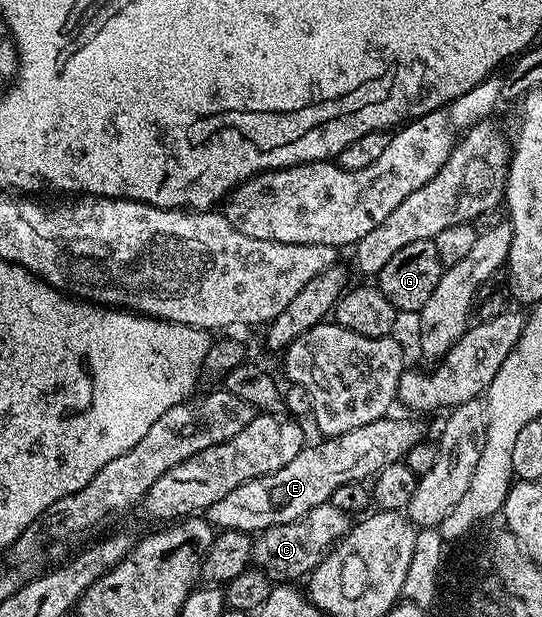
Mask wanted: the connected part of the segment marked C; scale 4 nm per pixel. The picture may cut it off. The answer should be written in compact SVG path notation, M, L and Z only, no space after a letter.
M329 502L313 508L308 514L301 516L296 522L274 524L263 532L257 533L252 540L252 560L261 568L267 577L271 576L274 582L298 582L298 579L309 577L315 566L325 558L334 547L345 538L352 527L351 513L336 510Z

